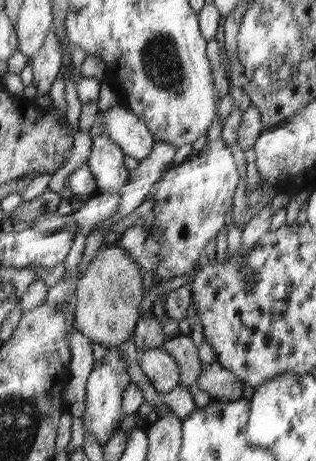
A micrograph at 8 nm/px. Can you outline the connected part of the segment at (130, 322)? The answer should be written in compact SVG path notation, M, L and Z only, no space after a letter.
M117 245L102 246L100 250L96 250L92 260L78 274L76 292L74 292L76 297L74 303L74 327L90 341L100 343L106 349L120 349L121 344L136 333L137 323L141 321L138 305L142 301L142 291L144 291L144 287L142 287L142 275L140 275L137 260L132 259L132 256L125 248Z

